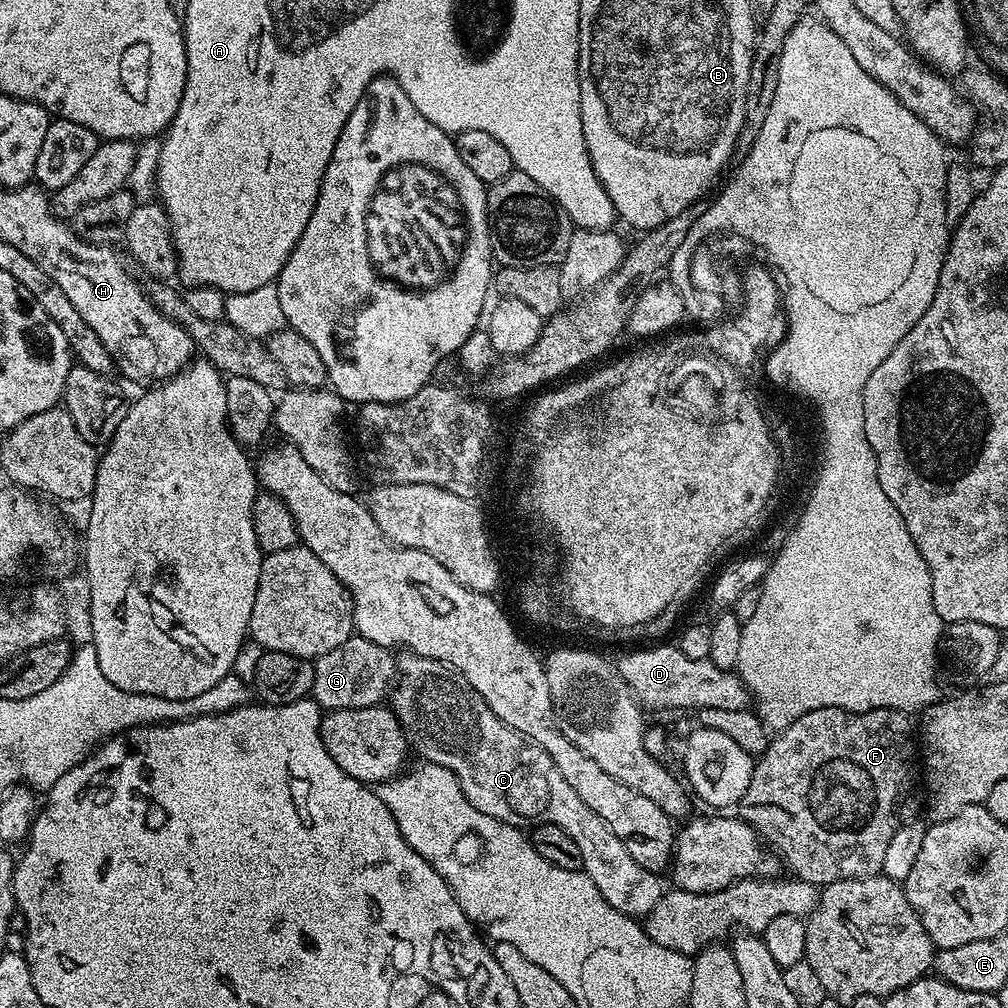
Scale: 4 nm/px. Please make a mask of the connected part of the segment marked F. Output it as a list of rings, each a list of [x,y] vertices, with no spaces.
[[[815,708],[806,714],[802,714],[802,718],[798,718],[794,721],[789,728],[783,729],[783,731],[777,735],[780,737],[778,737],[777,740],[775,737],[775,739],[769,743],[763,756],[755,761],[752,769],[752,777],[750,778],[750,786],[746,786],[746,794],[742,801],[743,807],[745,809],[761,808],[762,810],[771,810],[774,814],[782,814],[782,816],[786,816],[786,812],[788,812],[786,808],[782,808],[782,794],[766,796],[766,794],[764,794],[764,784],[766,784],[766,790],[770,790],[770,782],[772,782],[772,786],[776,784],[778,772],[788,770],[790,774],[794,774],[794,772],[792,772],[792,766],[810,768],[810,770],[808,770],[810,774],[814,774],[814,772],[816,772],[818,768],[822,768],[822,766],[836,766],[836,798],[832,798],[832,820],[836,820],[836,822],[832,824],[832,820],[828,820],[828,824],[830,824],[828,832],[822,832],[818,844],[814,844],[812,850],[800,848],[800,854],[790,854],[790,859],[788,859],[787,863],[796,871],[793,873],[795,873],[799,879],[817,886],[825,886],[830,883],[838,882],[839,880],[864,879],[867,876],[879,876],[883,873],[884,867],[882,866],[882,862],[886,858],[886,846],[890,846],[890,838],[894,838],[894,834],[898,834],[898,830],[901,826],[913,815],[912,799],[916,796],[916,780],[918,784],[918,740],[914,735],[913,721],[911,724],[908,719],[910,719],[909,713],[897,712],[894,708],[872,708],[869,712],[847,712],[844,708]]]

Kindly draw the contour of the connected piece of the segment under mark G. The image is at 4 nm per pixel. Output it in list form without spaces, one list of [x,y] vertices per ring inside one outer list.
[[[353,634],[342,646],[334,646],[326,654],[315,657],[312,667],[311,699],[321,709],[334,708],[374,708],[381,703],[388,679],[393,679],[394,668],[388,662],[388,654],[380,645],[366,637]]]

